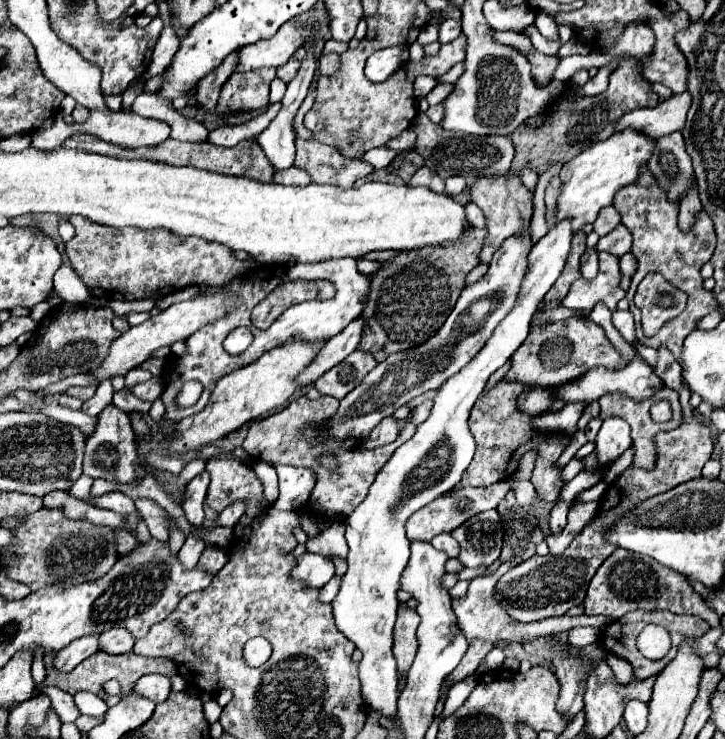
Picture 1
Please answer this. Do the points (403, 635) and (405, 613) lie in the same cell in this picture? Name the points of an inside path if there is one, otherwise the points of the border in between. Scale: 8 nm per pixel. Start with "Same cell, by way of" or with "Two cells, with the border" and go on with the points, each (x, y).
Same cell, by way of (405, 634)

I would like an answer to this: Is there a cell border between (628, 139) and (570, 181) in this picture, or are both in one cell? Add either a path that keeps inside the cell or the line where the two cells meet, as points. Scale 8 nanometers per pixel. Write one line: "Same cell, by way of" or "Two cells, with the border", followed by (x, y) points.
Same cell, by way of (596, 155)

